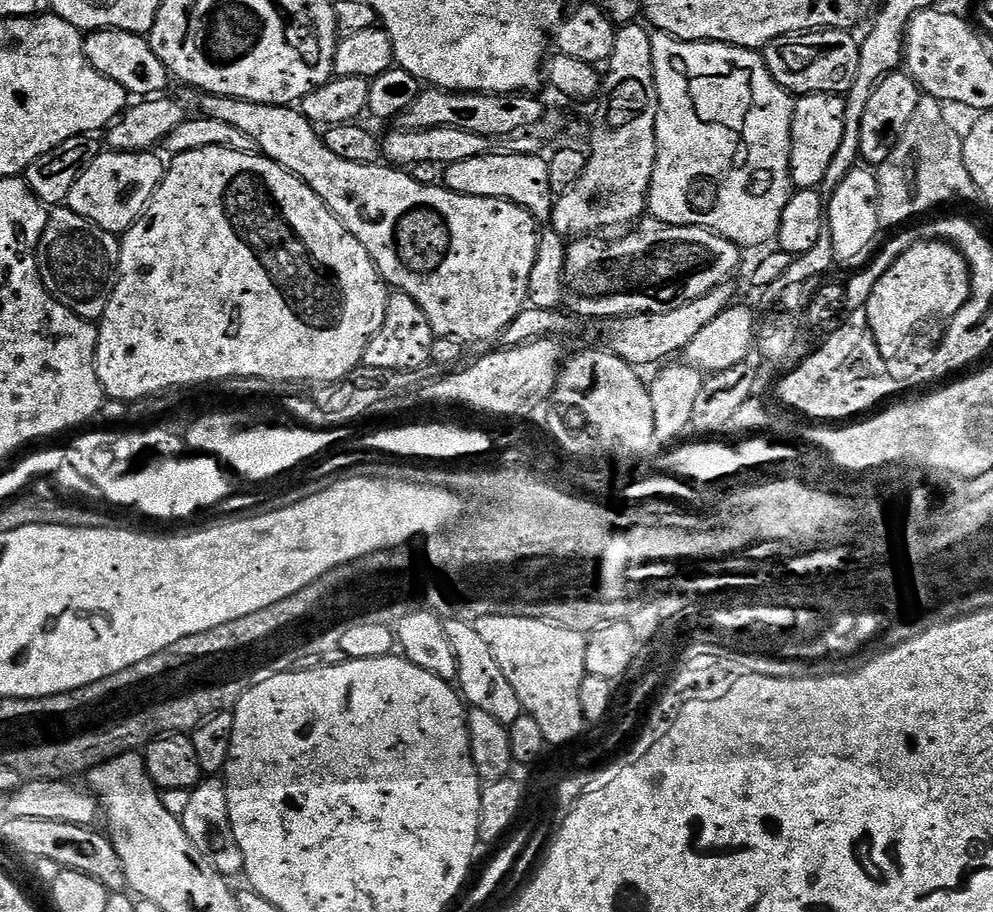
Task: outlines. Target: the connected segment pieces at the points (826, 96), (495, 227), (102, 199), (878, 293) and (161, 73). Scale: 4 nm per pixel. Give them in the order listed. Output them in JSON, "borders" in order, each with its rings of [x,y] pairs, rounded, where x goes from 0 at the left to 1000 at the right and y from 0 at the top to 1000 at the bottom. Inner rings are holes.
{"borders":[[[[817,101],[801,111],[798,120],[798,150],[796,151],[796,186],[803,207],[825,207],[832,195],[836,178],[848,157],[852,134],[852,110],[840,101]]],[[[205,103],[200,107],[202,109],[200,122],[204,126],[220,129],[220,134],[229,134],[232,138],[244,143],[244,147],[248,147],[248,151],[256,151],[259,163],[265,170],[271,171],[276,178],[280,178],[280,182],[295,189],[304,201],[310,202],[312,208],[316,208],[316,213],[320,213],[320,217],[324,217],[326,225],[348,248],[348,252],[352,252],[352,257],[356,257],[356,261],[361,261],[361,265],[365,265],[365,270],[369,270],[369,274],[379,289],[380,296],[383,297],[383,303],[388,311],[394,314],[398,319],[413,322],[413,327],[417,327],[417,331],[421,331],[421,336],[425,336],[425,340],[440,368],[455,368],[458,373],[468,375],[495,373],[498,368],[501,372],[507,370],[508,363],[515,357],[518,349],[522,349],[522,344],[528,341],[532,333],[534,298],[538,296],[538,283],[545,261],[540,240],[528,228],[515,224],[513,219],[501,219],[497,215],[463,215],[460,211],[454,211],[453,207],[446,204],[440,204],[439,202],[426,203],[425,200],[419,200],[410,188],[400,186],[398,183],[388,182],[383,178],[377,180],[348,178],[348,173],[340,173],[340,169],[335,169],[332,160],[326,158],[326,150],[320,144],[319,137],[310,133],[305,123],[297,117],[284,114],[261,114],[260,112],[241,110],[231,105]]],[[[102,166],[81,192],[70,208],[66,227],[75,235],[95,243],[103,252],[124,257],[139,240],[151,217],[159,208],[167,188],[166,177],[157,172],[156,166],[115,167]]],[[[950,263],[920,265],[876,318],[872,334],[874,361],[880,366],[882,386],[890,393],[900,390],[908,377],[924,364],[925,355],[943,351],[946,346],[958,349],[974,334],[979,322],[975,288],[966,273]]],[[[102,31],[100,35],[85,39],[85,58],[99,81],[119,90],[119,94],[127,98],[130,106],[157,107],[168,102],[165,100],[171,89],[169,73],[161,67],[159,59],[155,59],[152,47],[146,41],[114,31]]]]}

